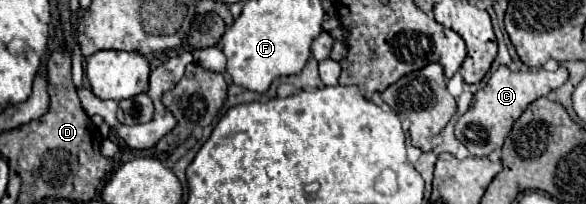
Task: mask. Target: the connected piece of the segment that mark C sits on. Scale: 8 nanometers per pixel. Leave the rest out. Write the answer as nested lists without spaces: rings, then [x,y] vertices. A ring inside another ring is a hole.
[[[500,65],[498,71],[490,75],[486,87],[474,93],[470,109],[458,119],[454,127],[456,139],[470,151],[470,155],[488,157],[492,151],[502,147],[514,121],[524,113],[524,109],[538,97],[544,97],[548,95],[548,91],[564,85],[566,79],[568,79],[568,71],[562,65],[556,71],[538,69],[538,71],[518,71],[518,73],[512,73],[508,67]]]

